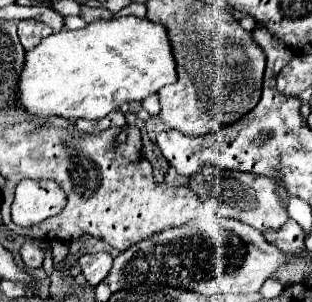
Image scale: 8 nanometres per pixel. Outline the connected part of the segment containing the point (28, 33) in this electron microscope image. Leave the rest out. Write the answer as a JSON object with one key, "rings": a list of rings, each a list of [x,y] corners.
{"rings":[[[29,19],[29,21],[19,21],[19,39],[25,51],[31,51],[33,47],[37,47],[41,43],[43,37],[51,35],[53,29],[41,21]]]}

